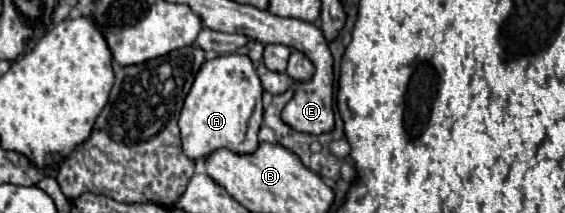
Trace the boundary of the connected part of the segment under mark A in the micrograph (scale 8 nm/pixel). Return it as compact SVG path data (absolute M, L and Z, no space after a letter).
M227 54L207 60L185 98L179 130L183 154L189 160L205 160L211 152L227 148L235 154L253 154L259 148L259 128L263 118L263 86L249 56Z

